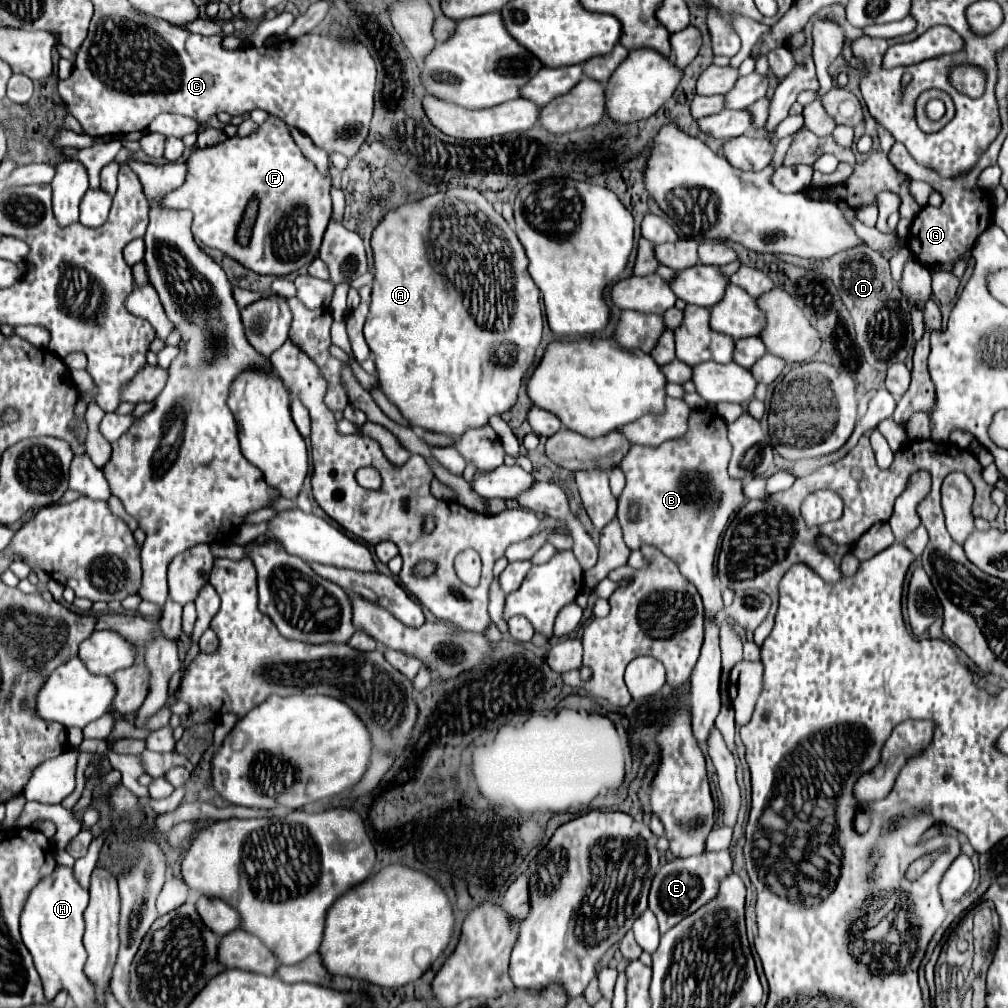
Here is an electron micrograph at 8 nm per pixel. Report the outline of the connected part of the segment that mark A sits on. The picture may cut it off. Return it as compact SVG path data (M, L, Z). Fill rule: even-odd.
M455 188L447 192L437 192L433 196L425 196L417 202L409 202L399 206L397 210L391 210L375 228L371 246L373 246L373 258L375 258L375 282L373 282L373 294L371 294L371 308L369 308L369 316L363 332L377 366L379 388L383 390L387 400L399 408L401 416L409 422L409 426L413 428L419 426L423 430L447 434L453 438L463 436L469 428L481 428L489 424L489 418L495 414L509 412L517 402L517 394L527 370L533 366L535 350L541 344L541 332L543 332L539 288L535 286L535 282L527 272L525 248L519 244L519 238L509 228L509 224L501 216L497 216L493 206L483 198L481 192L477 192L475 188ZM471 304L473 308L485 308L487 322L483 326L477 324L477 320L473 320L473 314L469 310Z

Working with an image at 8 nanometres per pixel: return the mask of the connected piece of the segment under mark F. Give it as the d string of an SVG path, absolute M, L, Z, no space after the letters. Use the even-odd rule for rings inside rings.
M269 114L267 120L251 136L227 138L217 146L197 150L187 158L187 164L189 164L189 176L185 184L165 194L163 206L169 210L173 208L173 210L193 212L191 232L197 242L223 252L227 258L237 260L241 266L245 266L251 272L273 274L273 276L287 276L291 272L297 272L299 268L309 266L319 256L323 234L327 230L331 216L331 194L329 194L331 178L323 176L317 170L317 166L301 154L299 146L293 142L289 134L289 128L279 118ZM251 196L259 196L259 214L249 244L239 246L235 242L235 230L241 222L245 204L249 202Z

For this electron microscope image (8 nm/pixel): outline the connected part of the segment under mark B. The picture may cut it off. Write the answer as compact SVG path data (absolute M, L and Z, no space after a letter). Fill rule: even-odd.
M715 410L693 412L689 436L669 440L659 446L633 446L629 456L621 462L627 484L619 496L617 518L623 528L623 540L631 550L643 542L659 548L665 556L675 560L681 574L697 588L705 604L705 616L719 616L721 588L715 580L715 552L719 536L725 530L731 514L743 502L743 482L727 474L727 460L731 458L731 444L727 440L727 426ZM629 504L641 504L639 520L631 522L627 516Z

